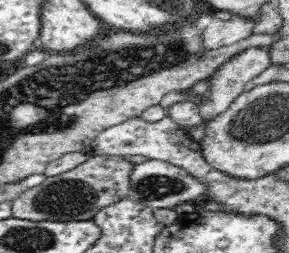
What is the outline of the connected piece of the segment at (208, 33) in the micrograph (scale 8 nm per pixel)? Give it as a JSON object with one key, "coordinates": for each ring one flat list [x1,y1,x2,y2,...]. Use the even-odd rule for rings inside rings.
{"coordinates":[[214,17,210,25,202,30,201,44,204,49,232,47,252,34,252,28,258,20,233,17,229,21,220,21]]}

